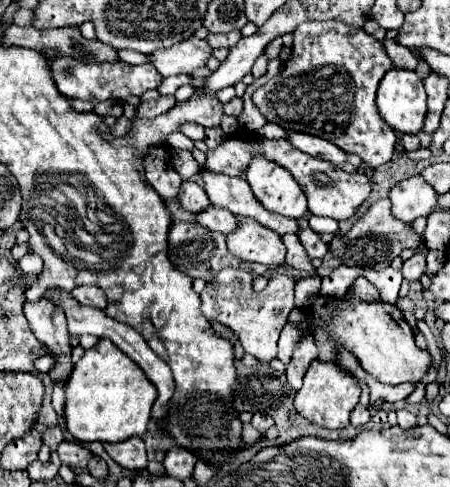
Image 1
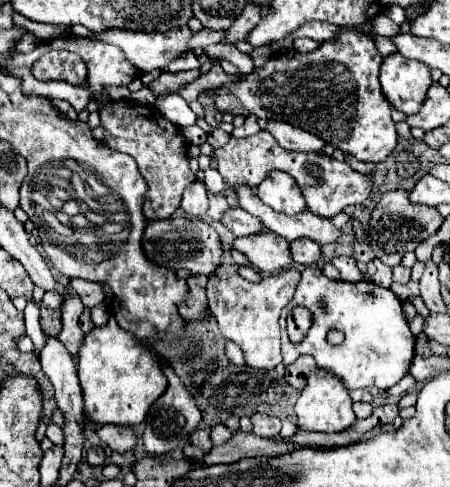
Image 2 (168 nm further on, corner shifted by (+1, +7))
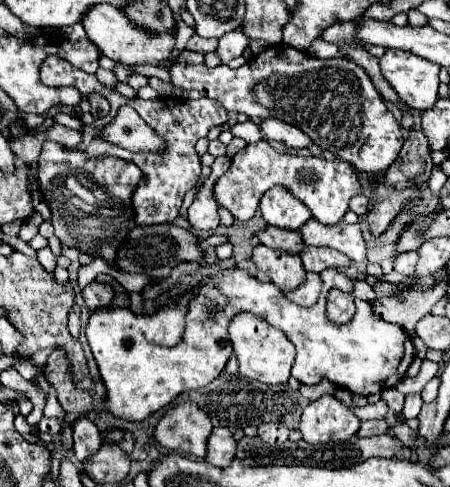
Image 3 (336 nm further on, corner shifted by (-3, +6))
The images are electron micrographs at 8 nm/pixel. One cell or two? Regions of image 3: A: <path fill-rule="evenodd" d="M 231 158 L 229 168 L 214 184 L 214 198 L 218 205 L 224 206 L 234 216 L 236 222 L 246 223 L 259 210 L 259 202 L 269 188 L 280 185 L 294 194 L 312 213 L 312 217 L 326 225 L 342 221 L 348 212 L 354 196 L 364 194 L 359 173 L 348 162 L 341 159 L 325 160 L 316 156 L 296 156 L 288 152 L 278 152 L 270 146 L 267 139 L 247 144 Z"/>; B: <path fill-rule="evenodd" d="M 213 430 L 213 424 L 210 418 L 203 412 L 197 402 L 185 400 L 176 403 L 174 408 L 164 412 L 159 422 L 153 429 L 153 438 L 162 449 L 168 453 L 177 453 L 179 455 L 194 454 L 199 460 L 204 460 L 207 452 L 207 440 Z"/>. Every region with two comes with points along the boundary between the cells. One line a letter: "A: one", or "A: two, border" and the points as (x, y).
A: one
B: one

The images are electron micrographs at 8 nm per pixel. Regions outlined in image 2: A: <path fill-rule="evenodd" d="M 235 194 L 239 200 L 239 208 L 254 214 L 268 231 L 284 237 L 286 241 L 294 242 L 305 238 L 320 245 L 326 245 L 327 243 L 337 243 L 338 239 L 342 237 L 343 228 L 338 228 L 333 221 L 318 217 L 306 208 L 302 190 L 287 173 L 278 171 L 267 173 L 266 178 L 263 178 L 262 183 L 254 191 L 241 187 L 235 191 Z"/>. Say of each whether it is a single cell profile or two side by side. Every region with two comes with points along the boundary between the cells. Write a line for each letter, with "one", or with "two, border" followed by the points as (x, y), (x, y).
A: two, border (254, 191), (255, 195), (263, 203), (284, 215), (296, 215), (304, 208), (306, 209)

